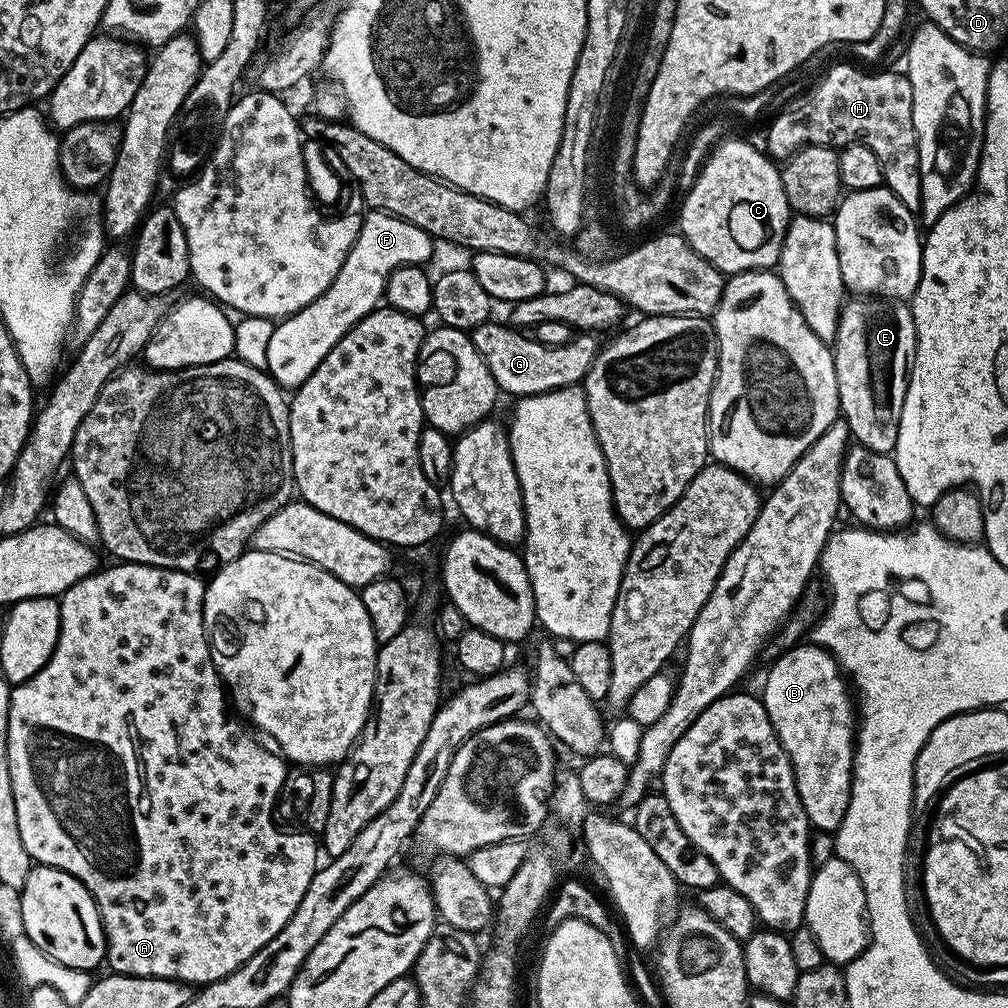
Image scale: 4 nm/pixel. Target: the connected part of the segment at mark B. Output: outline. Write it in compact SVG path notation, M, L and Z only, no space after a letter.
M800 642L784 650L784 653L773 662L772 669L764 680L762 699L780 744L792 760L792 772L796 775L798 794L802 798L802 806L808 815L809 825L816 832L835 834L846 818L852 793L852 759L856 753L854 696L850 691L849 681L842 675L840 665L824 648L817 648L811 642Z

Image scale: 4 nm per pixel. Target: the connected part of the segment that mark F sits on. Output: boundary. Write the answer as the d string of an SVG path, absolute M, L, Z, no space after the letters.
M369 211L360 221L360 233L354 242L354 246L348 251L344 265L340 273L330 282L330 286L314 302L310 302L302 310L298 310L292 316L283 317L276 324L274 334L270 334L270 346L266 346L266 360L268 362L267 373L284 390L295 390L310 378L310 374L330 354L330 350L355 326L359 320L366 318L371 312L381 307L384 299L384 287L388 281L388 275L407 264L427 265L427 260L432 256L433 237L422 231L418 226L406 222L397 216L391 216L389 212Z

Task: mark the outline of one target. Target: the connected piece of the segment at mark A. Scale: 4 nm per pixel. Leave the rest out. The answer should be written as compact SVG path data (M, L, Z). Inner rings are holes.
M116 562L113 565L113 568L101 567L82 582L70 586L70 590L66 590L63 596L59 597L60 633L58 634L56 648L52 651L52 657L48 659L46 666L42 666L42 670L38 670L38 674L34 674L34 678L17 684L11 689L12 701L8 707L8 761L10 762L10 782L14 786L14 807L18 810L18 830L22 833L22 842L26 846L26 854L30 854L32 861L46 868L57 868L74 878L78 878L78 882L82 882L86 886L86 890L92 893L94 902L100 908L100 921L104 923L104 939L108 941L106 964L107 967L112 967L109 969L113 973L122 976L170 978L171 980L181 980L189 986L213 984L242 967L254 953L262 950L262 946L266 946L266 942L270 942L270 938L274 938L274 934L278 934L282 930L282 926L286 926L286 922L290 922L294 910L298 910L298 902L302 902L302 898L310 886L312 875L317 870L316 848L318 852L318 840L315 835L304 830L282 832L276 828L275 822L272 821L272 806L275 804L276 798L278 802L278 797L281 795L280 787L288 773L285 759L275 751L272 753L268 749L262 748L259 742L244 727L238 727L236 723L228 721L224 714L226 688L212 661L212 649L204 626L205 581L199 575L191 572L155 568L149 564Z

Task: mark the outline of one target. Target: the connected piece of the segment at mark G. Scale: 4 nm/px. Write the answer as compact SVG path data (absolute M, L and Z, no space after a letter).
M479 324L470 332L473 346L478 350L482 362L486 362L501 393L509 392L512 398L537 396L550 390L579 385L587 376L598 351L595 335L576 334L569 344L546 346L531 335L505 324Z

